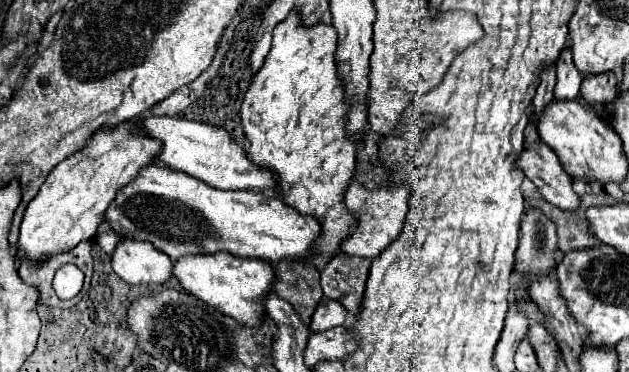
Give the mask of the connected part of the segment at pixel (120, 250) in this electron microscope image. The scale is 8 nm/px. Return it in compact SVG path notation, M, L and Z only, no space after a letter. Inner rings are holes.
M122 238L118 240L110 260L112 270L128 284L164 284L172 276L172 260L160 250L154 250L150 242L134 242L132 238Z

